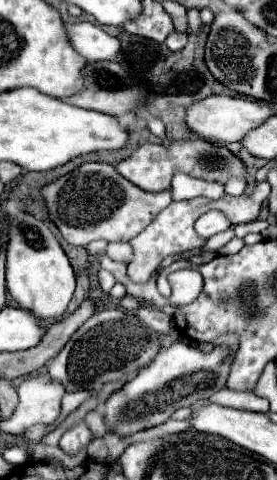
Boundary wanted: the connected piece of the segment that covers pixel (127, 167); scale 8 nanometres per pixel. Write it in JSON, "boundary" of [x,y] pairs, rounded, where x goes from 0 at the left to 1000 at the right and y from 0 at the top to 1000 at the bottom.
{"boundary":[[[715,285],[671,290],[671,294],[621,294],[606,306],[520,298],[513,306],[491,310],[484,323],[433,335],[419,344],[419,352],[433,356],[433,365],[448,365],[462,377],[477,377],[484,385],[498,385],[505,394],[520,394],[534,402],[578,402],[578,398],[614,394],[621,369],[643,356],[671,360],[686,369],[715,369],[736,377],[780,377],[801,385],[816,385],[816,377],[830,369],[888,373],[888,344],[830,310],[816,310],[809,302],[787,302],[787,298],[715,290]]]}

